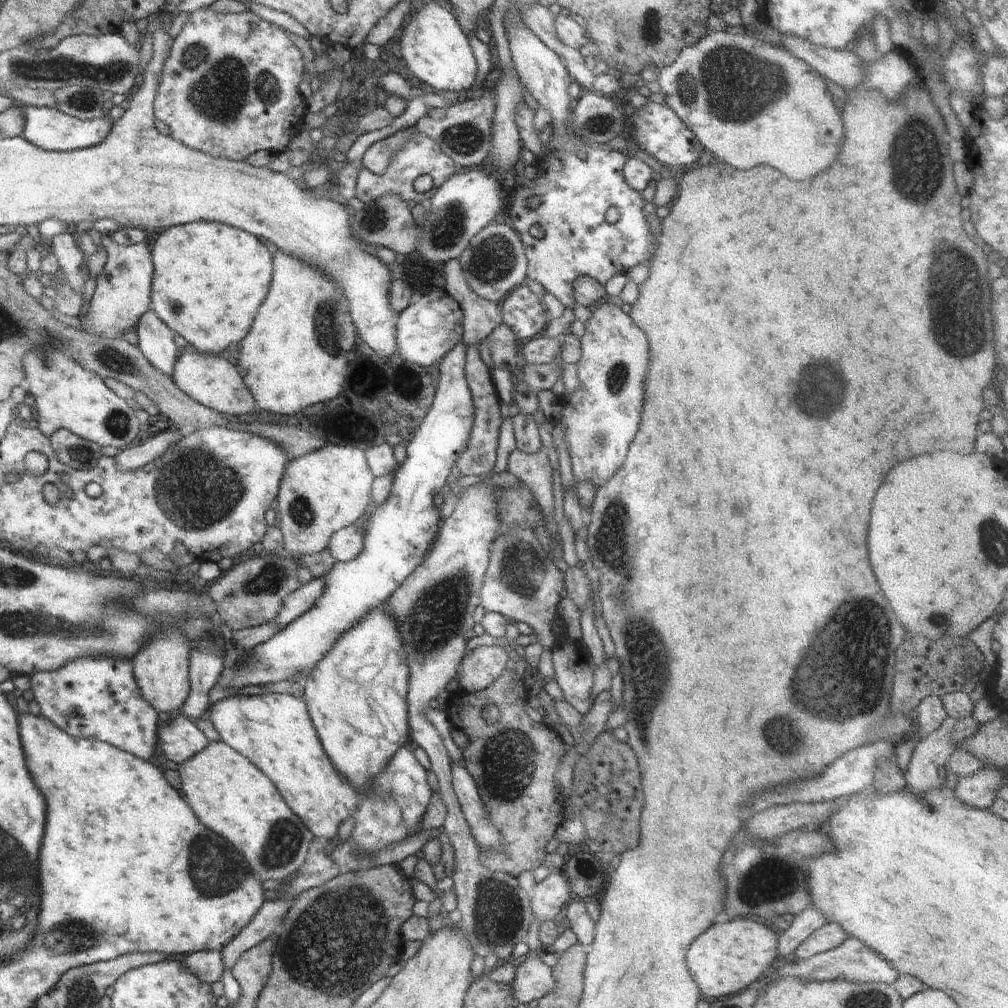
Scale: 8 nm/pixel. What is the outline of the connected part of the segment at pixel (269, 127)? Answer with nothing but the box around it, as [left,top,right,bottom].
[154,7,308,161]

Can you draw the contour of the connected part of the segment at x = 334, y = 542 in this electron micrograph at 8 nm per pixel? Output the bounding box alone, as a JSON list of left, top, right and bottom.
[328,524,363,562]

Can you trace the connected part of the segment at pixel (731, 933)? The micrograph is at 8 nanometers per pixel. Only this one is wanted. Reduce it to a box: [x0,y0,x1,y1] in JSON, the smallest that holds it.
[686,917,778,1001]

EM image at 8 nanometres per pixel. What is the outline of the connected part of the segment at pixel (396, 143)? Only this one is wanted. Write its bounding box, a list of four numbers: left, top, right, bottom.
[362,125,417,175]

